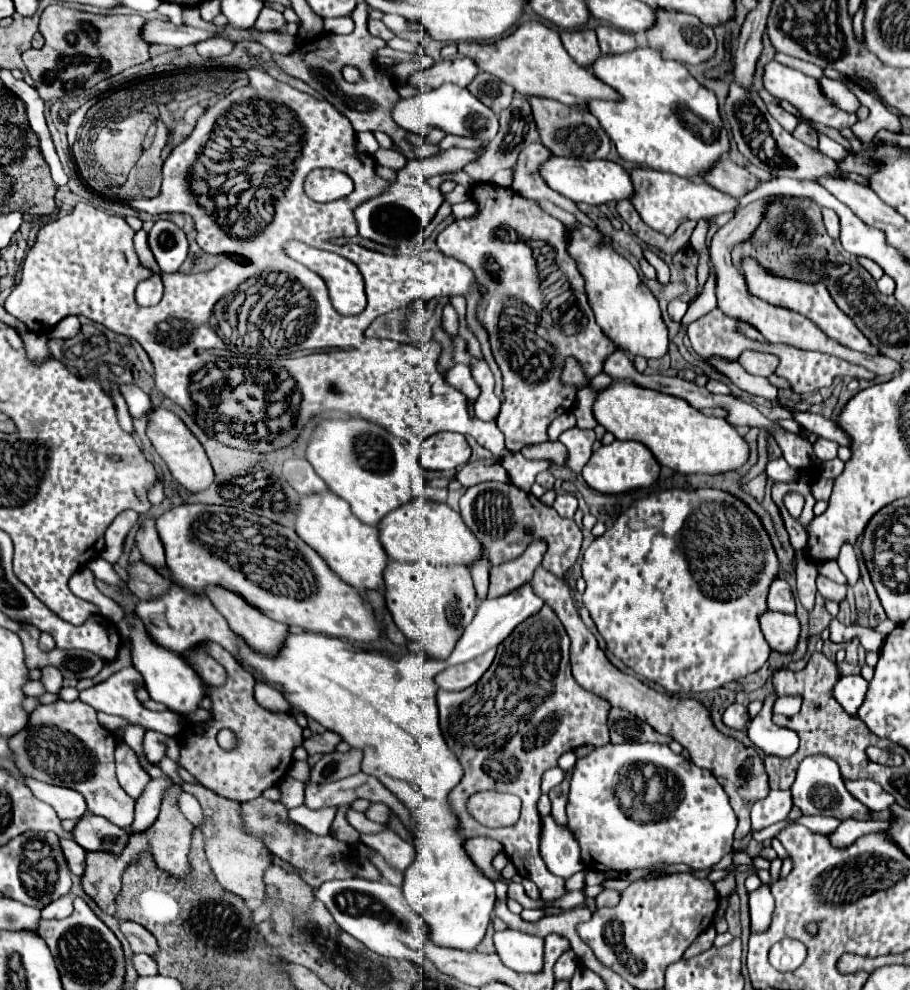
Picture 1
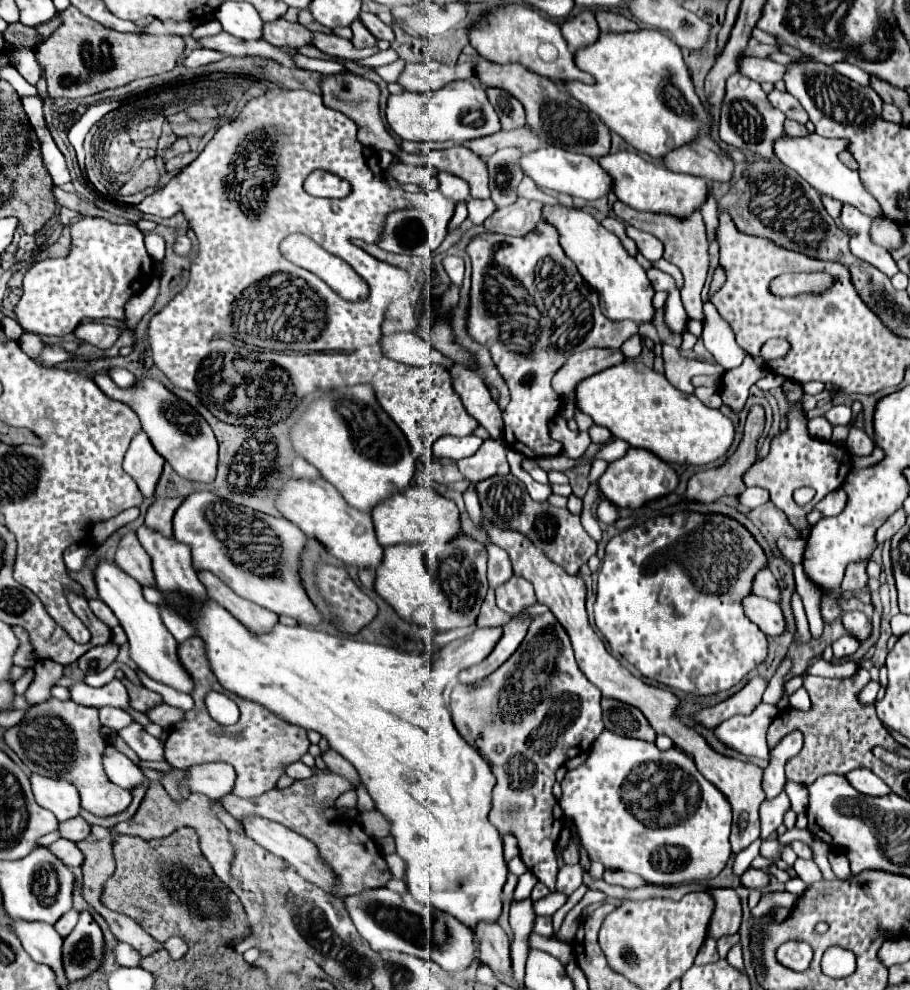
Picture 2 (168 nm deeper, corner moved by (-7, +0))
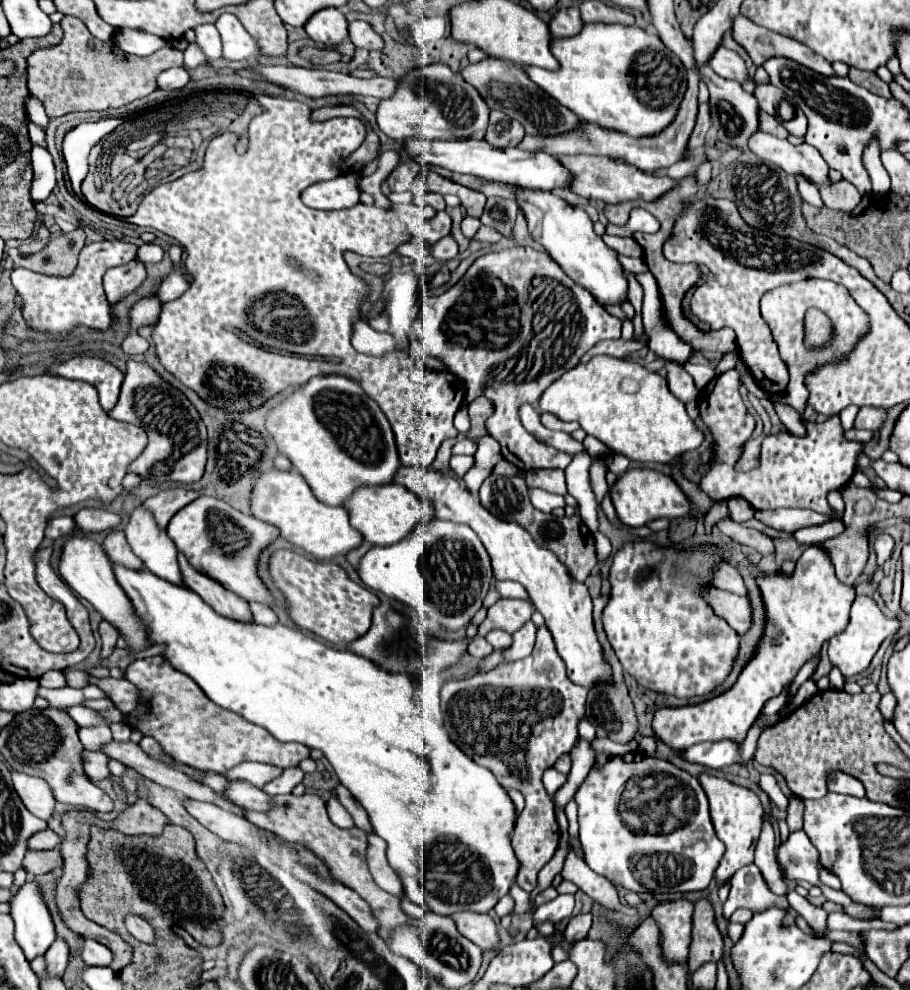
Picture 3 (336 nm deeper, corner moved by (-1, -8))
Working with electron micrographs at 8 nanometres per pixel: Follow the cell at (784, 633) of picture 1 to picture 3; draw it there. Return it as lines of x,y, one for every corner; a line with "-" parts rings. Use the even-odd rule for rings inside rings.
707,586
701,596
711,606
711,610
723,618
737,634
745,634
751,628
751,606
745,596
717,590
713,586

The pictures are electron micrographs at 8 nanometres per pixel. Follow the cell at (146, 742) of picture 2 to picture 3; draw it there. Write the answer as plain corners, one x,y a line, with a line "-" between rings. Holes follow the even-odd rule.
119,722
119,724
111,724
111,732
113,732
113,738
119,740
119,742
125,742
129,740
129,734
131,734
131,726

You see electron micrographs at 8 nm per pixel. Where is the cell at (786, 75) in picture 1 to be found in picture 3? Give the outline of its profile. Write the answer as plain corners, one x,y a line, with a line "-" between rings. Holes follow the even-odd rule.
719,46
719,50
715,50
715,54
711,54
709,58
709,66
723,78
727,80
737,80
737,82
745,82
747,80
747,68
745,62
737,56
737,52

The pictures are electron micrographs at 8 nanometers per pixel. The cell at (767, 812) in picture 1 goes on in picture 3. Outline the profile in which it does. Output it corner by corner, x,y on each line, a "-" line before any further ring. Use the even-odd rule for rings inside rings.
751,864
751,866
739,870
739,872
735,874
735,878
731,880
729,898
727,898
727,902
723,904
723,918
729,920
729,916
731,916
737,908
749,908
749,910
757,912
757,910
769,908
771,904
787,906
787,900
775,896
775,894
767,888
767,884
765,884
759,868
757,868
755,864

